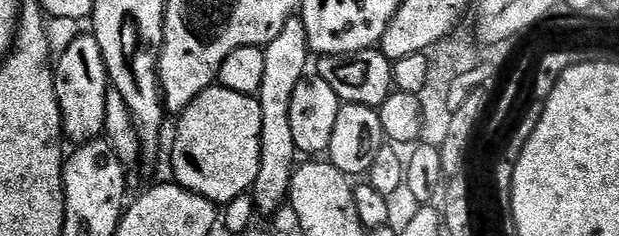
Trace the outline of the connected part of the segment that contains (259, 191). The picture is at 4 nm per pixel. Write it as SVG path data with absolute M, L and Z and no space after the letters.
M301 17L290 18L284 24L280 35L264 48L264 52L263 83L256 95L261 105L260 171L251 186L250 195L254 200L255 209L261 215L264 213L266 216L272 216L289 197L291 176L298 160L292 124L289 123L289 109L292 92L301 78L305 77L310 60L307 32Z

